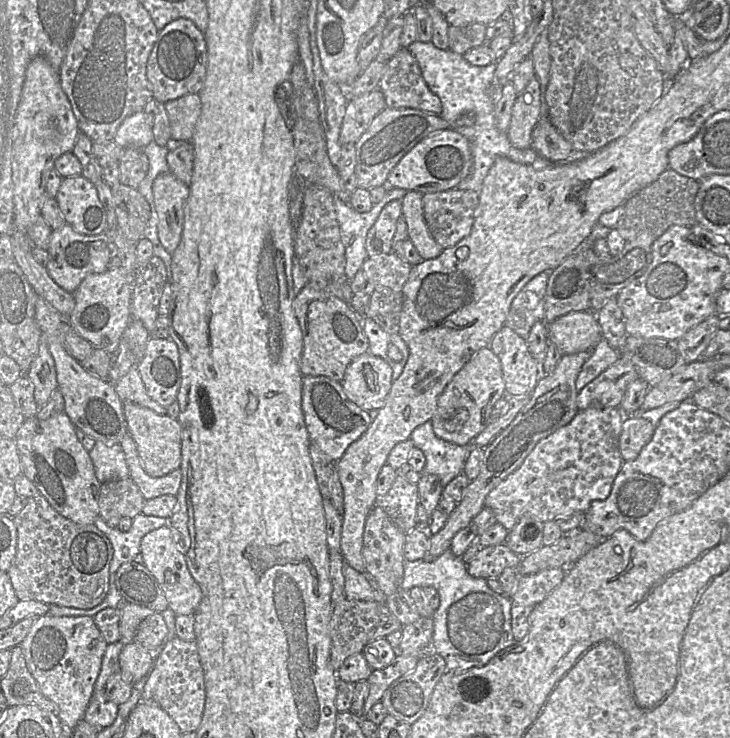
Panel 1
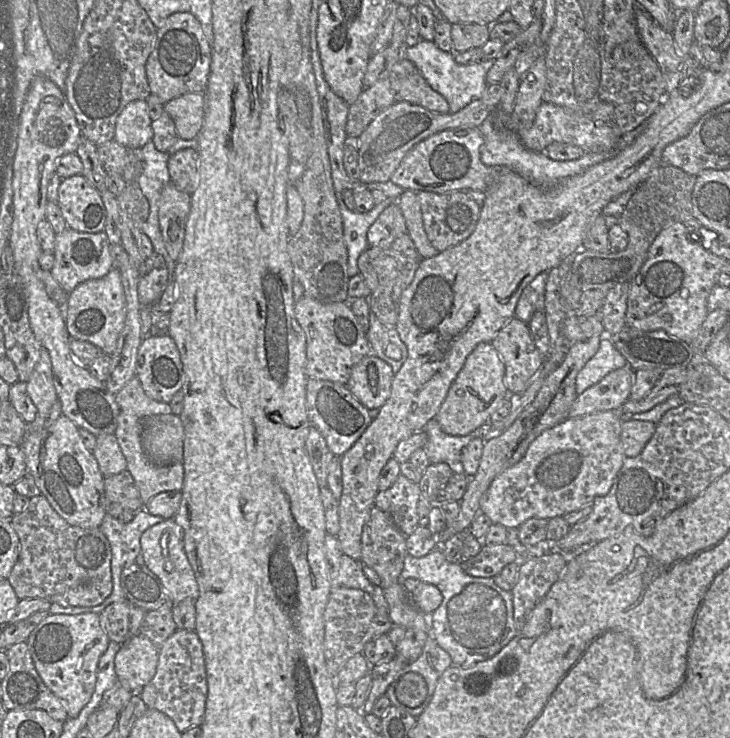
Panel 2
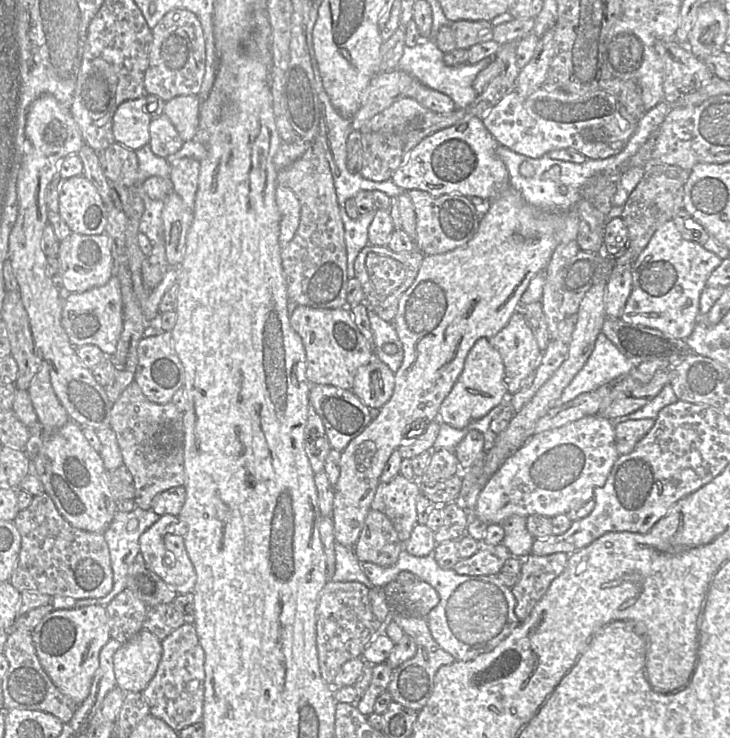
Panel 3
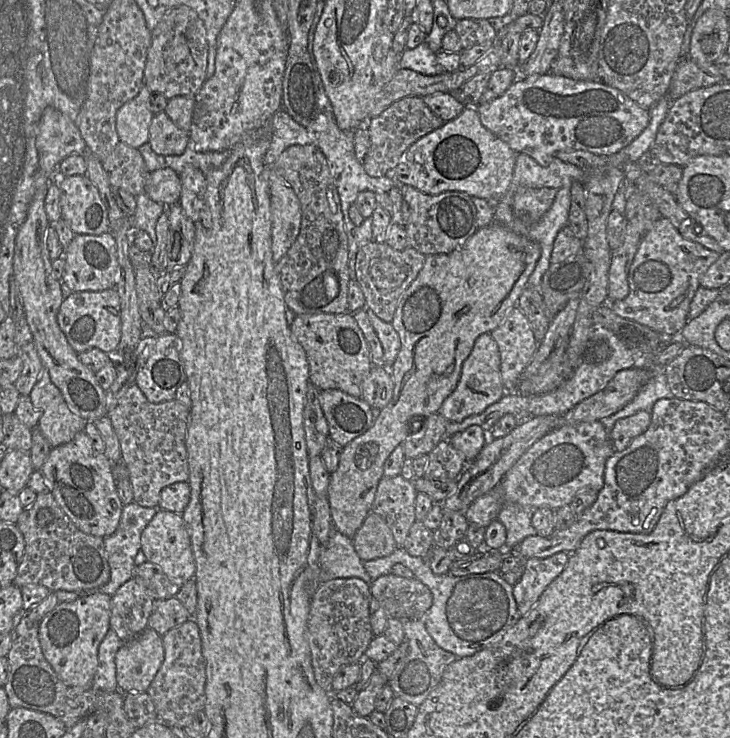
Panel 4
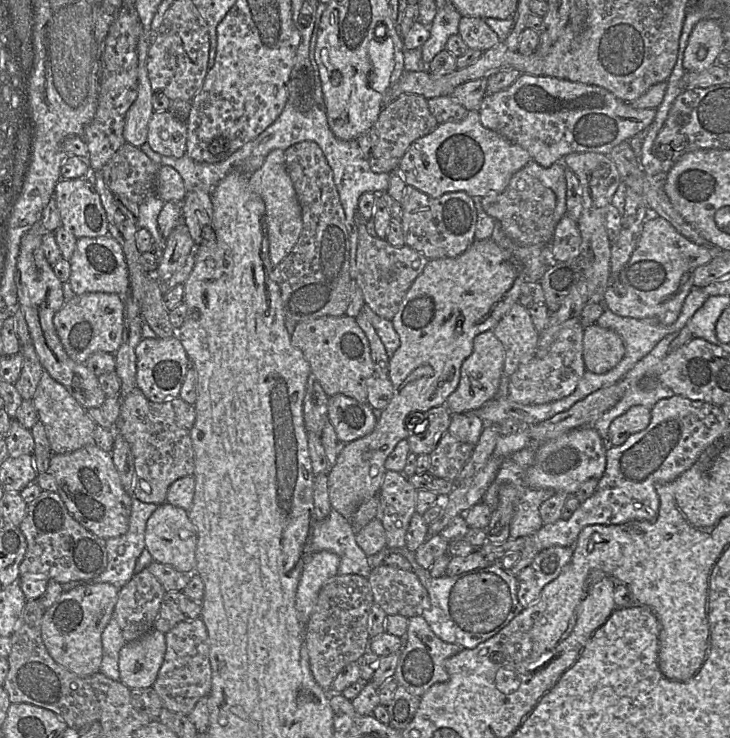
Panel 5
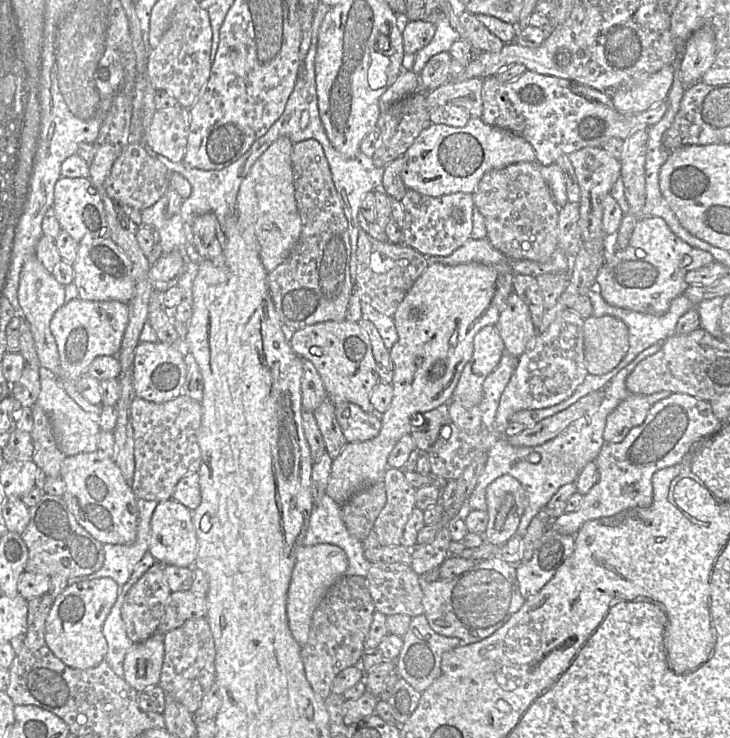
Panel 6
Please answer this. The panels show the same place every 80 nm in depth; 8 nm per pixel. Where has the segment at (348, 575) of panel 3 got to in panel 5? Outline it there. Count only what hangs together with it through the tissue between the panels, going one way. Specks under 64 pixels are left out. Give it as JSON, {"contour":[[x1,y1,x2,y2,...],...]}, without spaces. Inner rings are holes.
{"contour":[[332,508,323,520,316,521,314,524,310,540,312,553,323,550,331,551,340,559,337,575,357,574,368,579,372,569,368,563,368,556,356,542,355,534,350,523]]}

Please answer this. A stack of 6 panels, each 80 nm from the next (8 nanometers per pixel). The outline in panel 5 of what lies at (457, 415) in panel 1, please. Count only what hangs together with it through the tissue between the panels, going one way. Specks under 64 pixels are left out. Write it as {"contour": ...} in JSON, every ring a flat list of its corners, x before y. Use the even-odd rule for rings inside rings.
{"contour":[[492,330,474,337,472,353,462,362,460,379,456,389,448,396,445,406,451,414,464,413,482,407,488,400,498,395,505,351,502,343]]}

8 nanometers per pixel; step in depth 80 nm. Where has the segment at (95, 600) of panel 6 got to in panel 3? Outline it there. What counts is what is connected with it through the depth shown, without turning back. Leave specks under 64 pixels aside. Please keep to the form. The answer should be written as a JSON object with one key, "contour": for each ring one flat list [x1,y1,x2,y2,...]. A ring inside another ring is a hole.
{"contour":[[102,605,53,610,32,631,33,643,43,669,53,684,77,706,89,695,99,666,100,651,110,638,106,606]]}

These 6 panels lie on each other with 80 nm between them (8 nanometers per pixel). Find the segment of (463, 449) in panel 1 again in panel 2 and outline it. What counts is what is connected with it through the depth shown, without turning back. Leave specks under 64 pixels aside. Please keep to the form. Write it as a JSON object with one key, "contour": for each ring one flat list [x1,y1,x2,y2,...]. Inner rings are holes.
{"contour":[[435,418,429,420,423,431,427,434,427,442,422,447,426,453,429,463,447,463,453,470,460,470,462,449,474,438,483,437,491,429,490,420,464,436,454,436,446,434,440,428]]}

